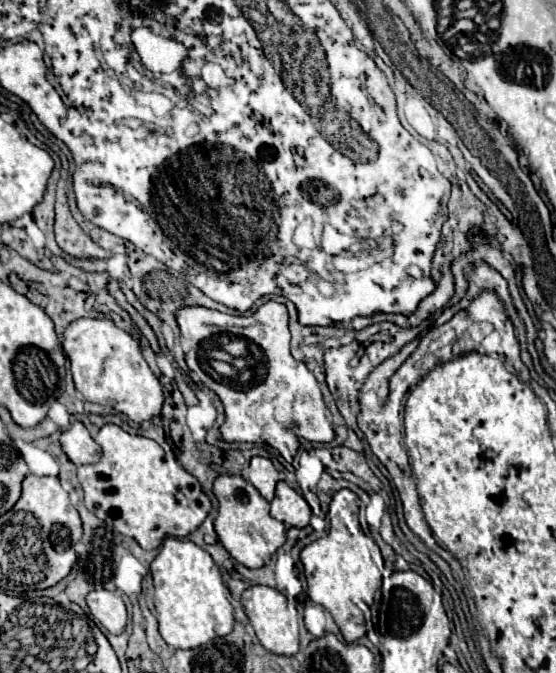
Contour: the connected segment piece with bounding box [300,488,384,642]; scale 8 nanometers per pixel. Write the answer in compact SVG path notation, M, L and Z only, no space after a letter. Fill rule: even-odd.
M338 490L332 496L328 512L330 532L300 552L310 600L324 606L332 614L346 642L356 642L372 628L370 607L376 591L382 585L382 574L378 568L384 568L379 547L365 534L358 522L358 508L360 498L352 490Z

